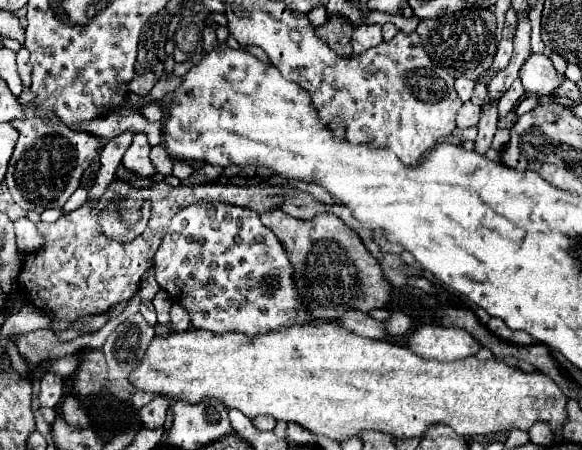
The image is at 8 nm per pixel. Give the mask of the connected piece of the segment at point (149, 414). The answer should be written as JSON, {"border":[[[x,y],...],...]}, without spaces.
{"border":[[[159,396],[159,398],[151,400],[149,404],[145,404],[139,410],[139,416],[141,416],[143,426],[147,426],[147,428],[161,428],[165,424],[167,408],[169,408],[169,400],[163,398],[163,396]]]}

